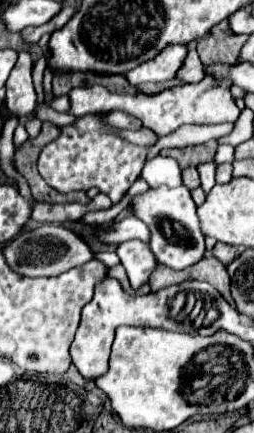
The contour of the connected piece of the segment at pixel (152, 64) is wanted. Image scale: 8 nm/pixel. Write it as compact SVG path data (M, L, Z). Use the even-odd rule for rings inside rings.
M177 44L177 46L167 46L157 54L157 58L151 58L149 62L137 66L127 74L127 80L131 86L143 84L143 82L165 82L173 80L177 70L183 66L183 60L187 56L187 48Z

